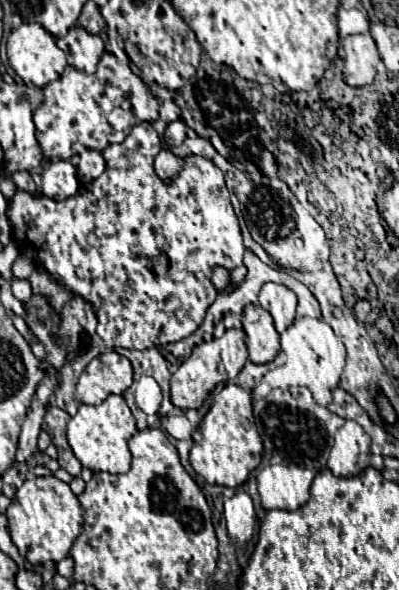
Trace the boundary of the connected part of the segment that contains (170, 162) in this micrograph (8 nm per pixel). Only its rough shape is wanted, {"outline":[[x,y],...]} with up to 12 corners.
{"outline":[[171,150],[155,158],[155,172],[163,180],[175,178],[183,158]]}

